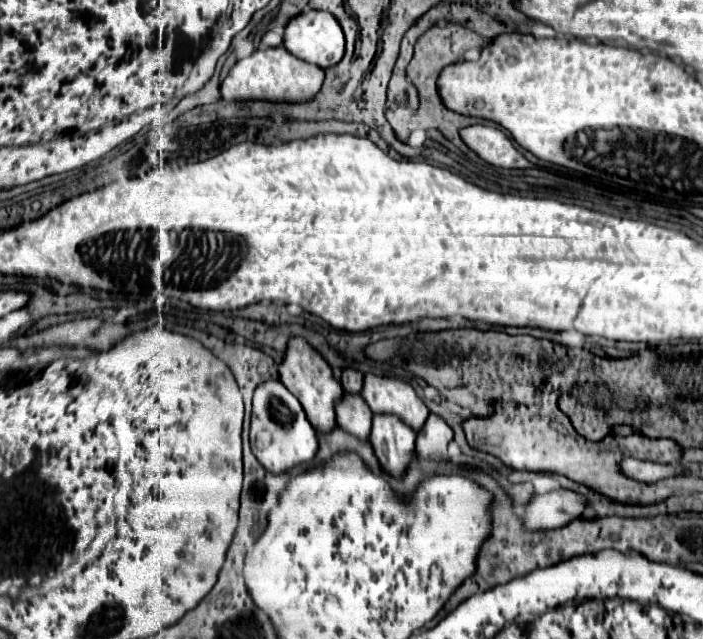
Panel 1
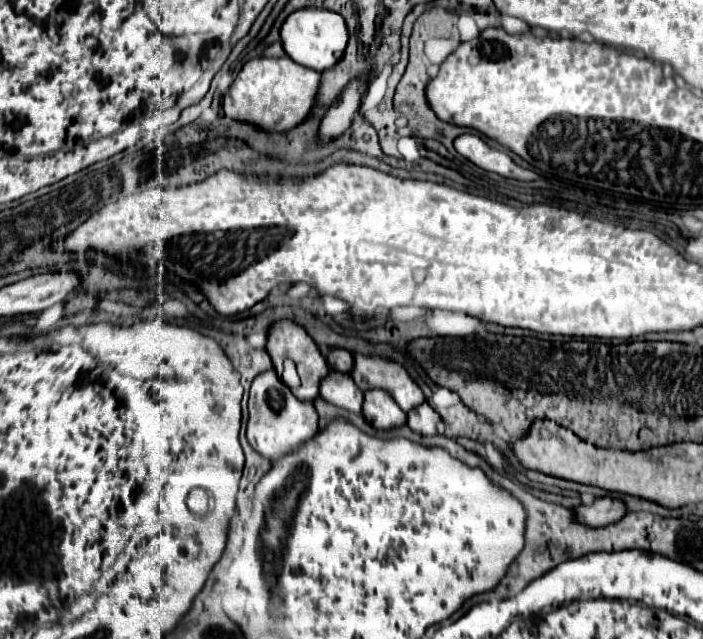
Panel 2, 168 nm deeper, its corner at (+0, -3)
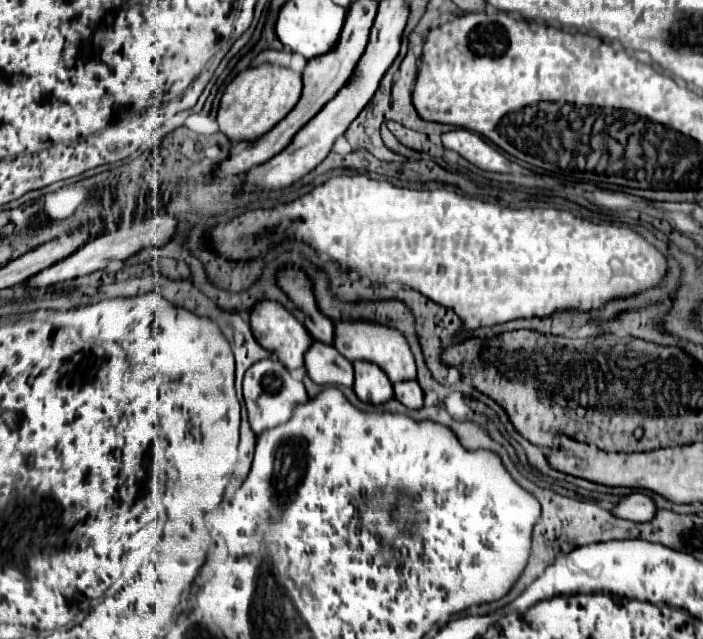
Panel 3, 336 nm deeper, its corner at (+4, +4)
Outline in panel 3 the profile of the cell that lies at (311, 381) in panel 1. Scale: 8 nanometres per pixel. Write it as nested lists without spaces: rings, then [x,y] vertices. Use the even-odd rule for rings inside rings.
[[[263,301],[257,303],[251,311],[251,329],[255,339],[259,341],[259,345],[267,351],[271,351],[289,371],[299,369],[305,365],[305,351],[309,351],[309,347],[313,345],[311,335],[307,333],[307,329],[277,301]]]

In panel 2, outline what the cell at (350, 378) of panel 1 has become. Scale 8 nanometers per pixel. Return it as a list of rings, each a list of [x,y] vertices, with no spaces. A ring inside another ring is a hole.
[[[331,348],[329,354],[327,354],[327,362],[333,370],[339,370],[339,372],[351,372],[351,366],[353,366],[353,356],[349,350],[343,350],[343,348]]]

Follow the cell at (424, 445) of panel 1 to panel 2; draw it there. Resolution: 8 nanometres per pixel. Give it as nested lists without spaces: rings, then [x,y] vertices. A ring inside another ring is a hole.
[[[427,402],[417,406],[417,410],[409,410],[409,414],[407,414],[409,428],[419,434],[425,434],[425,436],[437,434],[437,428],[435,428],[437,420],[439,420],[439,414]]]

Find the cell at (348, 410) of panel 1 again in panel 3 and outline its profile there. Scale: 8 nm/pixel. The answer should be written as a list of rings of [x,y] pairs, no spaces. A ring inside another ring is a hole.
[[[313,343],[313,347],[305,353],[305,369],[307,375],[317,383],[317,385],[333,385],[333,387],[353,387],[353,365],[335,349],[335,347],[325,347],[323,343]]]

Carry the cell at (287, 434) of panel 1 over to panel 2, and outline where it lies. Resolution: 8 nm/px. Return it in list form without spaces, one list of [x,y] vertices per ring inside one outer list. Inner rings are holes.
[[[267,370],[255,376],[249,394],[247,440],[259,454],[263,454],[269,460],[277,460],[293,452],[301,442],[313,438],[317,432],[317,410],[313,402],[301,402],[299,398],[295,398],[291,388],[283,384],[275,370]]]

